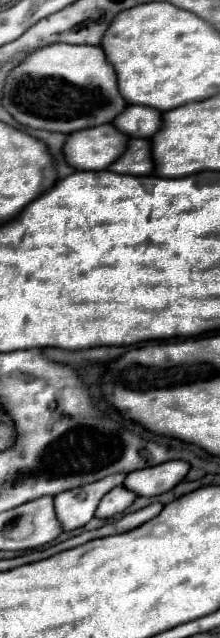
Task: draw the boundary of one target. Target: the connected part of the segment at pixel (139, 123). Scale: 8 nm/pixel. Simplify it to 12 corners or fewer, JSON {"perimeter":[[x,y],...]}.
{"perimeter":[[129,105],[113,121],[129,137],[151,139],[163,127],[157,109]]}

